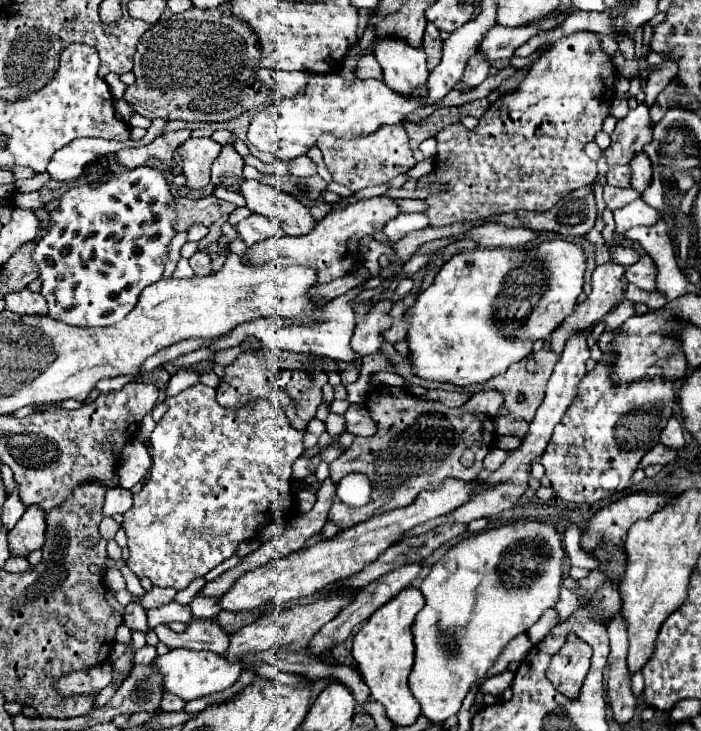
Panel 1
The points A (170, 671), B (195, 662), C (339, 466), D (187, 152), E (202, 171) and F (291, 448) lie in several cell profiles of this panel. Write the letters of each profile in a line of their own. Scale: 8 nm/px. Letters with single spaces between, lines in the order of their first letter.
A B
C
D E
F

